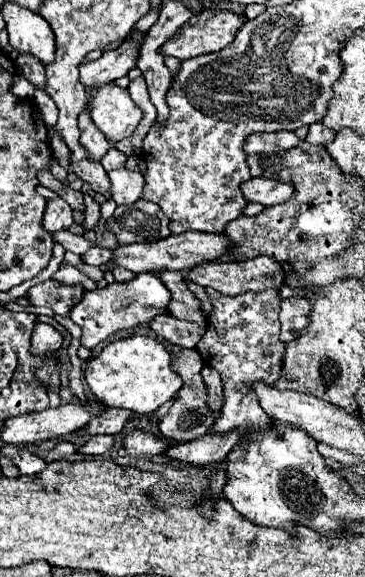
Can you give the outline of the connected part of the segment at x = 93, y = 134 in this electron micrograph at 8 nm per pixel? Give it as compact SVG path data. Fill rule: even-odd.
M89 105L87 109L79 115L79 129L81 129L81 143L83 147L87 147L91 159L99 161L109 149L111 149L111 143L107 141L107 137L95 127L95 123L91 121L91 115L89 115Z

